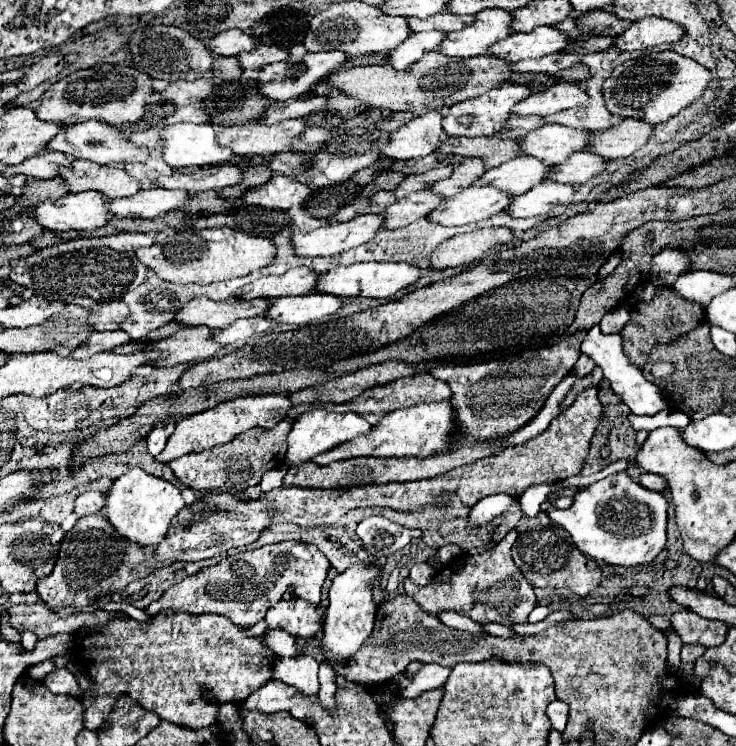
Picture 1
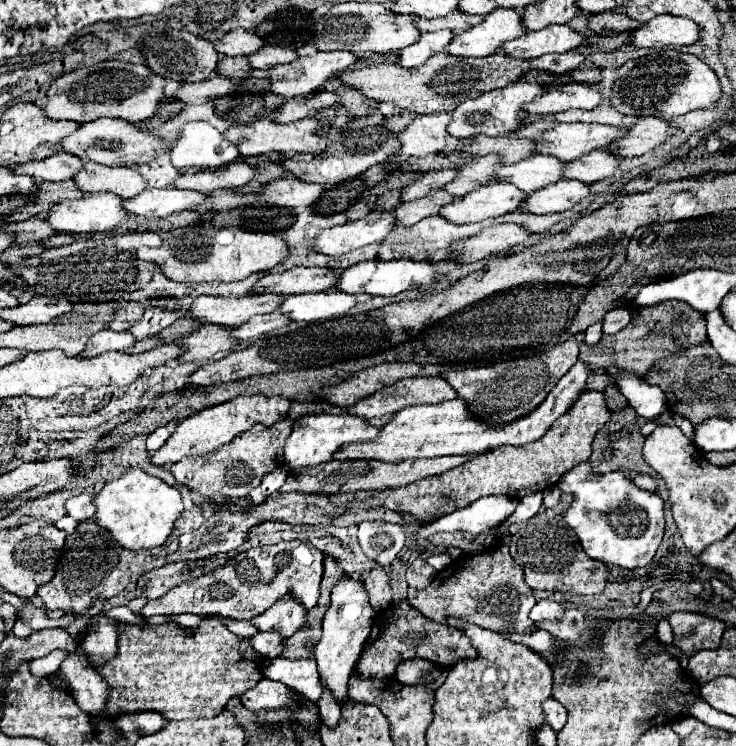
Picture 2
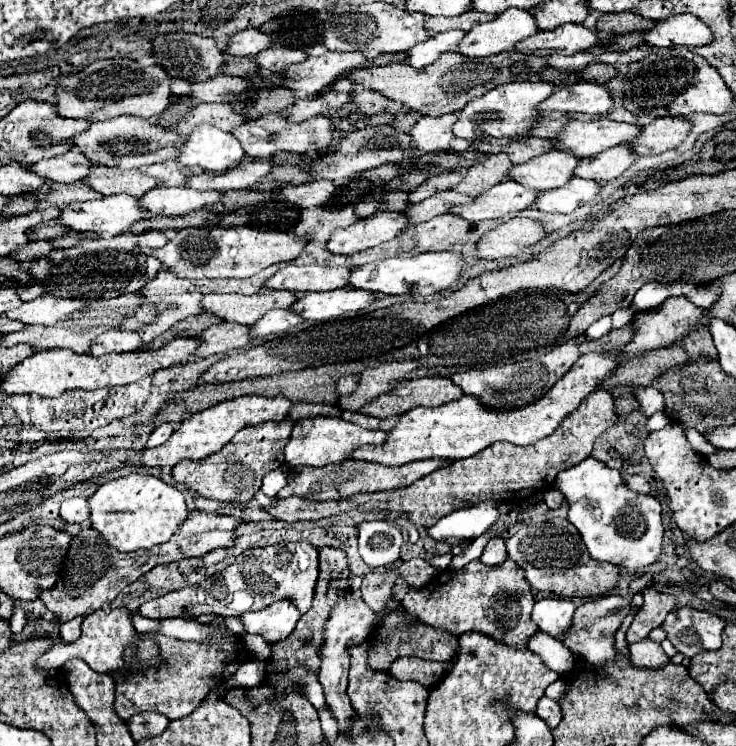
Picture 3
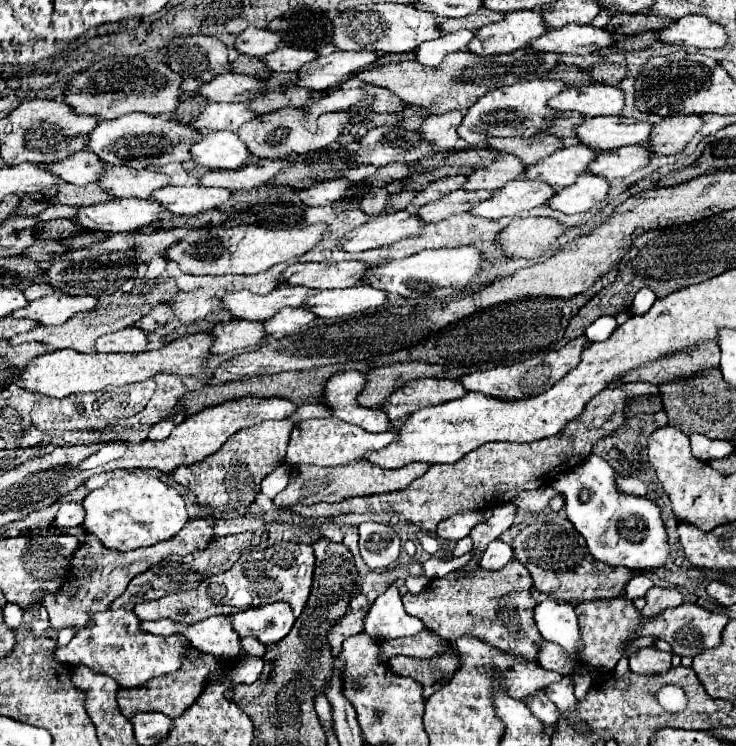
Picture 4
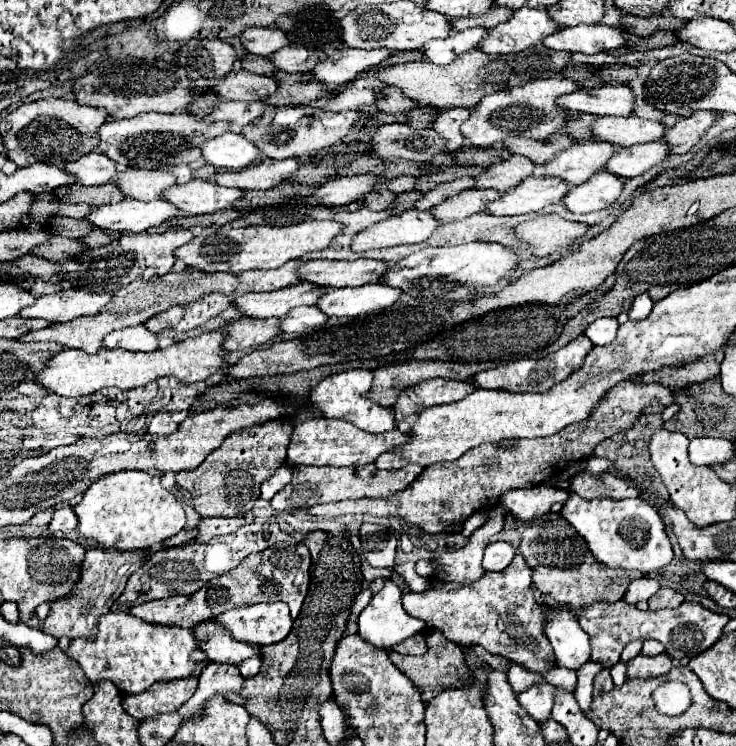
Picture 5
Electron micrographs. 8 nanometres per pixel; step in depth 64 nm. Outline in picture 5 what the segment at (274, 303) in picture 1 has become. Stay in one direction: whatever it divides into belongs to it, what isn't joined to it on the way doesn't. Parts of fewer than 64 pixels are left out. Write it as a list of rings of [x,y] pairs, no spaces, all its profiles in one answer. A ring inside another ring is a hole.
[[[364,284],[358,288],[328,288],[326,296],[316,304],[328,316],[360,316],[380,312],[400,300],[400,288],[392,288],[388,284]]]

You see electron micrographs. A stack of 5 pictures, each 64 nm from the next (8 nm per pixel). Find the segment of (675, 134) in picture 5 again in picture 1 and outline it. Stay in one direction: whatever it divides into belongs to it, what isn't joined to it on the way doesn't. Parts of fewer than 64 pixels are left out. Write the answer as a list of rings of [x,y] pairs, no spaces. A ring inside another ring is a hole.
[[[628,118],[618,126],[596,132],[594,142],[588,150],[608,160],[628,158],[640,148],[644,148],[644,144],[648,144],[648,140],[652,138],[652,132],[654,132],[654,124],[648,124],[646,120]]]

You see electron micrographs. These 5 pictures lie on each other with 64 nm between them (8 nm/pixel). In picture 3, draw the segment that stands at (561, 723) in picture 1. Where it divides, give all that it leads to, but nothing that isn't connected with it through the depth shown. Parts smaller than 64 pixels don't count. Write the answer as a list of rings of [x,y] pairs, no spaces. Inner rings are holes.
[[[542,696],[538,700],[538,706],[536,706],[536,714],[550,726],[550,728],[556,728],[560,718],[562,718],[562,712],[560,712],[560,704]]]

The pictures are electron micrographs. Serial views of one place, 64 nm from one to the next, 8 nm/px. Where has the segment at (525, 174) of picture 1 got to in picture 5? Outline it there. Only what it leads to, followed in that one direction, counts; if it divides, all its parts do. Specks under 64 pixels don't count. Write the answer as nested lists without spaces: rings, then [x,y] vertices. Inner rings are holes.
[[[580,142],[572,148],[560,152],[552,162],[544,164],[544,176],[560,176],[568,184],[584,184],[588,176],[594,176],[596,172],[604,170],[604,164],[608,164],[608,156],[614,156],[618,152],[616,144],[604,144],[604,142]]]

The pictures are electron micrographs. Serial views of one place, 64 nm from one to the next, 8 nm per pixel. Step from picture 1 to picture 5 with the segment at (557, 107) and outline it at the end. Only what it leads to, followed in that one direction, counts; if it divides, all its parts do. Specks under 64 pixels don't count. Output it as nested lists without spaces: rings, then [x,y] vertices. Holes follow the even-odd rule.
[[[604,84],[598,88],[580,88],[558,98],[558,106],[572,112],[596,116],[630,116],[634,112],[634,92],[628,86]]]

